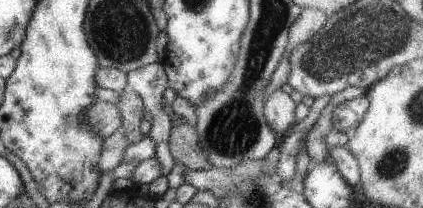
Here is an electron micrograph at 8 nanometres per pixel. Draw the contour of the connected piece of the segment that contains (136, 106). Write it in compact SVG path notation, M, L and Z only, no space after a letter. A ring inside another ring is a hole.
M123 90L121 93L121 98L115 105L122 115L121 127L124 131L123 135L128 144L134 144L146 136L139 128L141 121L146 118L144 115L144 105L141 97L133 90L130 92Z

